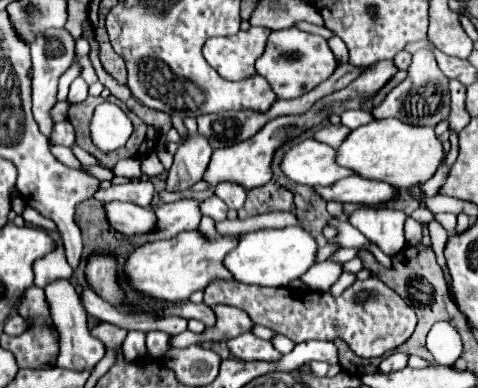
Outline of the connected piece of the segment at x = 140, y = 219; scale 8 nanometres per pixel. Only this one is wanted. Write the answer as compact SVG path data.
M131 202L105 204L109 224L127 236L147 236L157 230L157 216L151 208L135 206Z

